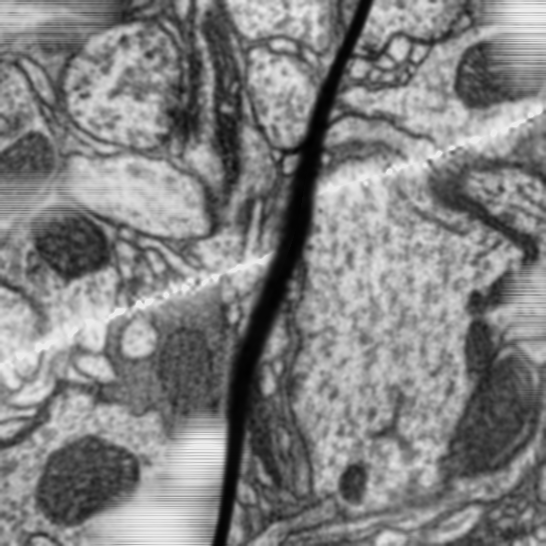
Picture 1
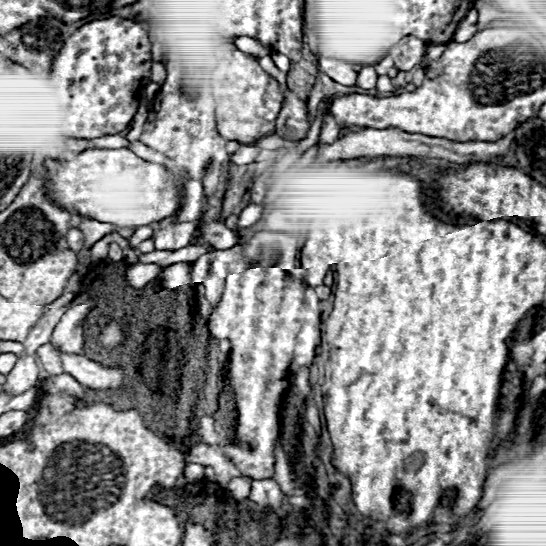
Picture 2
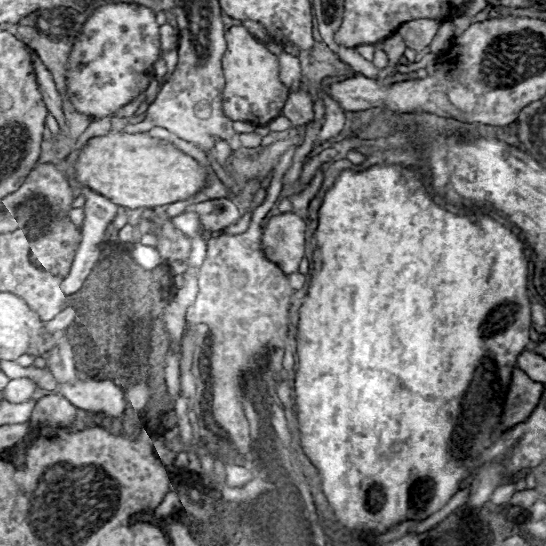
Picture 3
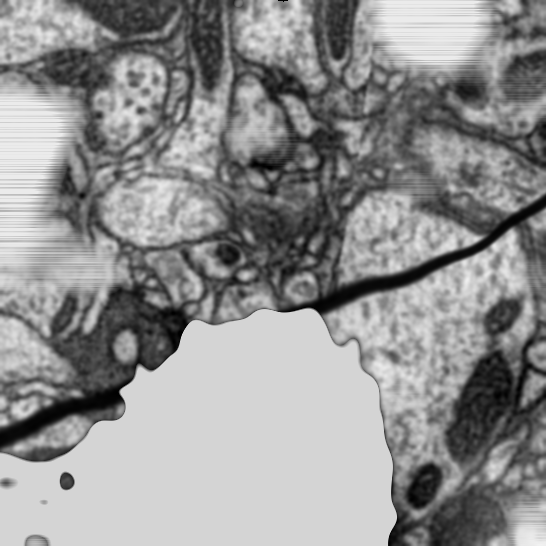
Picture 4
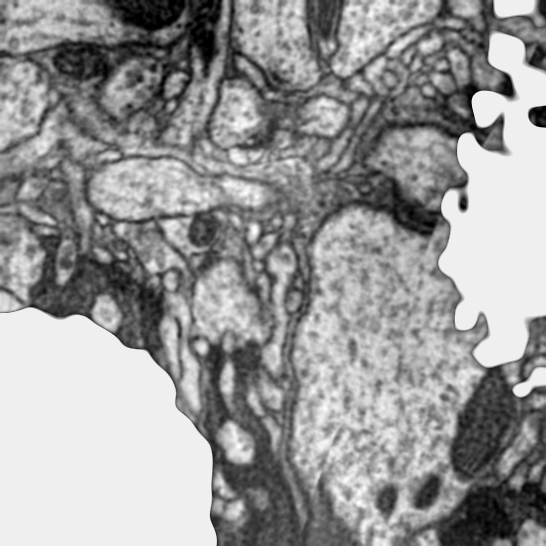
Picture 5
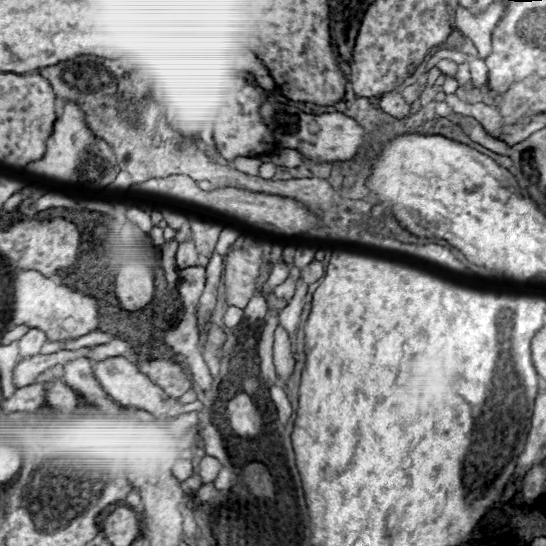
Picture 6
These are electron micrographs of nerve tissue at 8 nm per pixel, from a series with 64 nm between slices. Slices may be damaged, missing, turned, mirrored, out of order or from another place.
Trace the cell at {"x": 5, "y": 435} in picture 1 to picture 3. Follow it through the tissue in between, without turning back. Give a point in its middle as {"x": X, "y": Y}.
{"x": 5, "y": 438}

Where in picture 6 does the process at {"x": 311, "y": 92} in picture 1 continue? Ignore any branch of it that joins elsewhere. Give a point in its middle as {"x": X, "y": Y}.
{"x": 239, "y": 132}

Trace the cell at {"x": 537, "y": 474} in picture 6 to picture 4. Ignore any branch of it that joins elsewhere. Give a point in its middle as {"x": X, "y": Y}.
{"x": 514, "y": 476}

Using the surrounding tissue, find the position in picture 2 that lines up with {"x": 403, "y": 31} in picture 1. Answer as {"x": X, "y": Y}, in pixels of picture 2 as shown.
{"x": 408, "y": 37}

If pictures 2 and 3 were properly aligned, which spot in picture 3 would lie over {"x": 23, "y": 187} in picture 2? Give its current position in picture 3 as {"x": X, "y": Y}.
{"x": 32, "y": 169}

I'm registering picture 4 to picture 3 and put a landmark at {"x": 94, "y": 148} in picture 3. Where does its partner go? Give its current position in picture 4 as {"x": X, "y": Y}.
{"x": 104, "y": 191}

